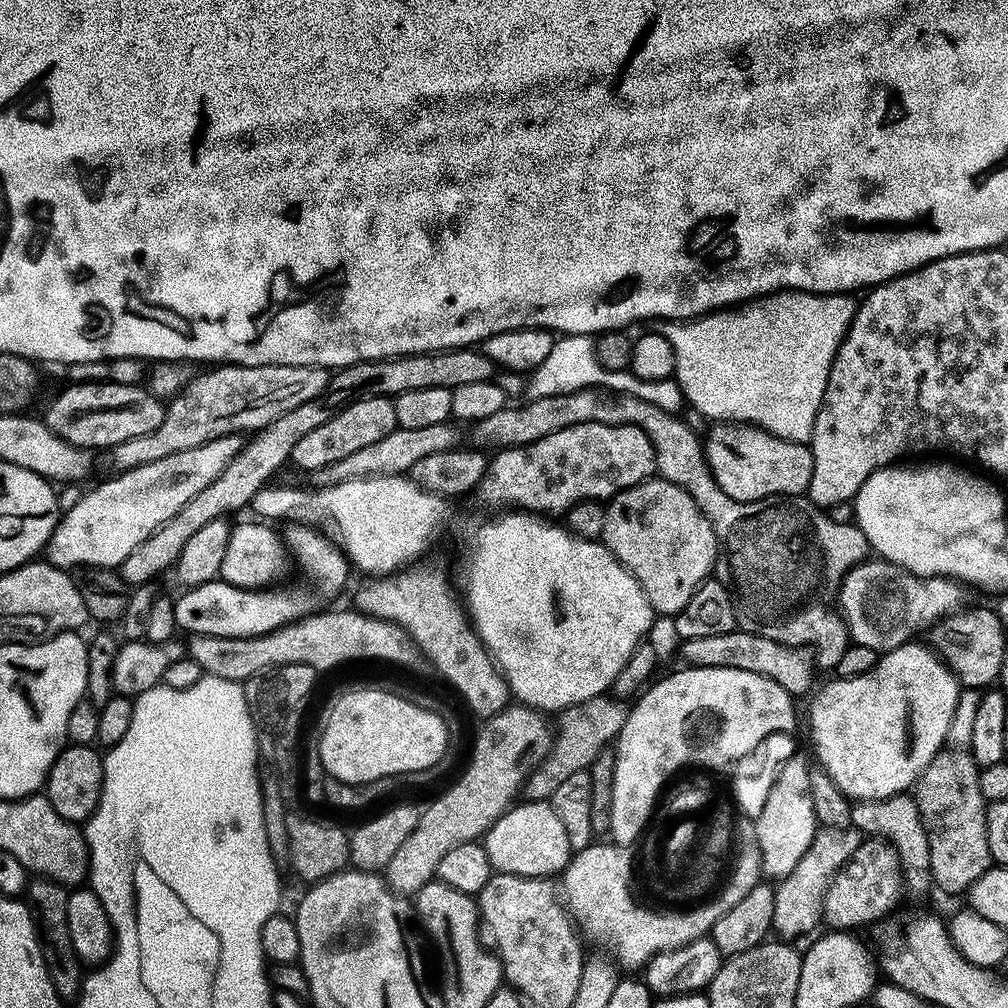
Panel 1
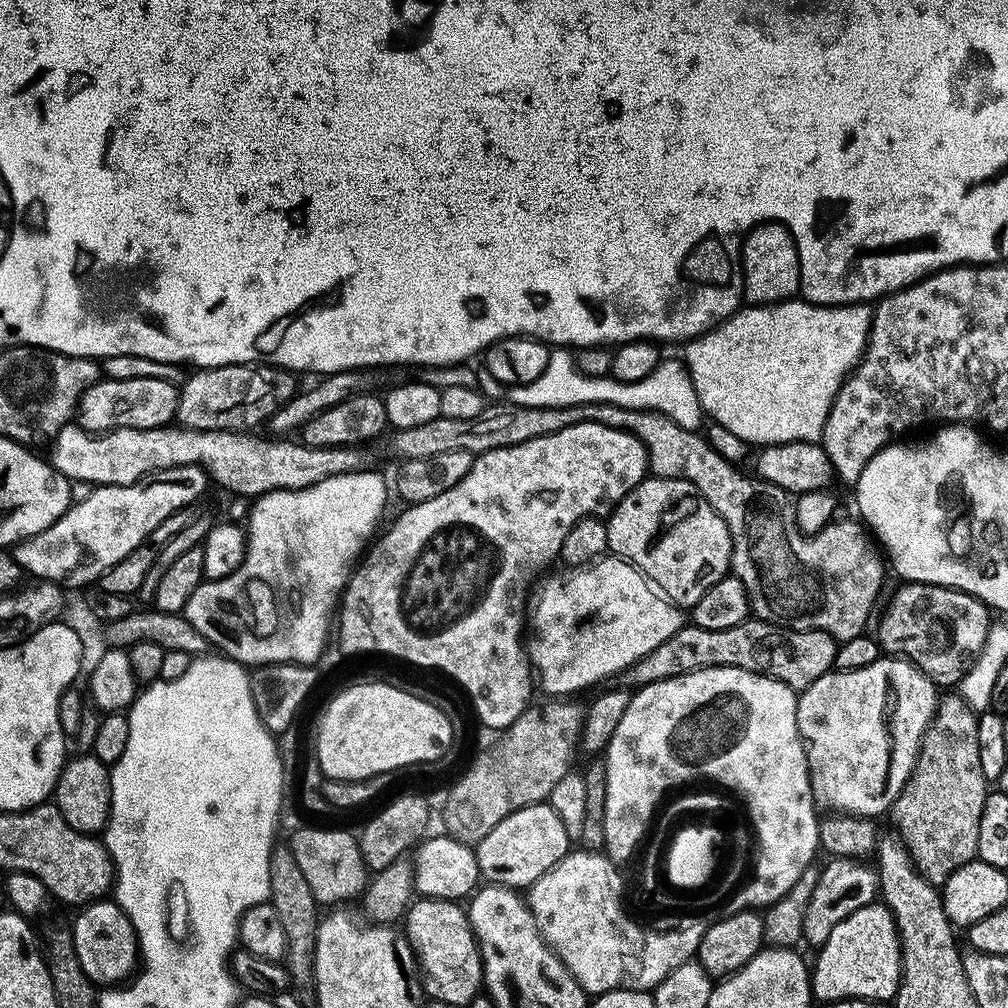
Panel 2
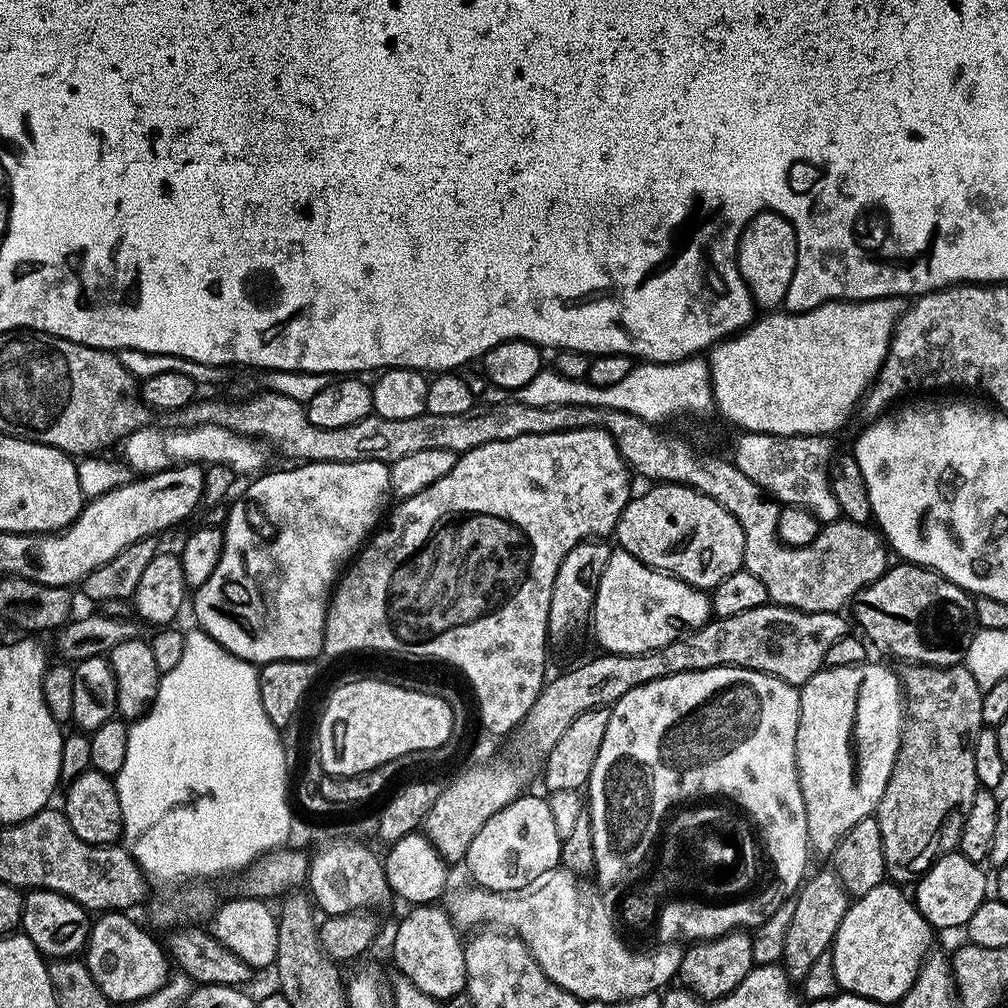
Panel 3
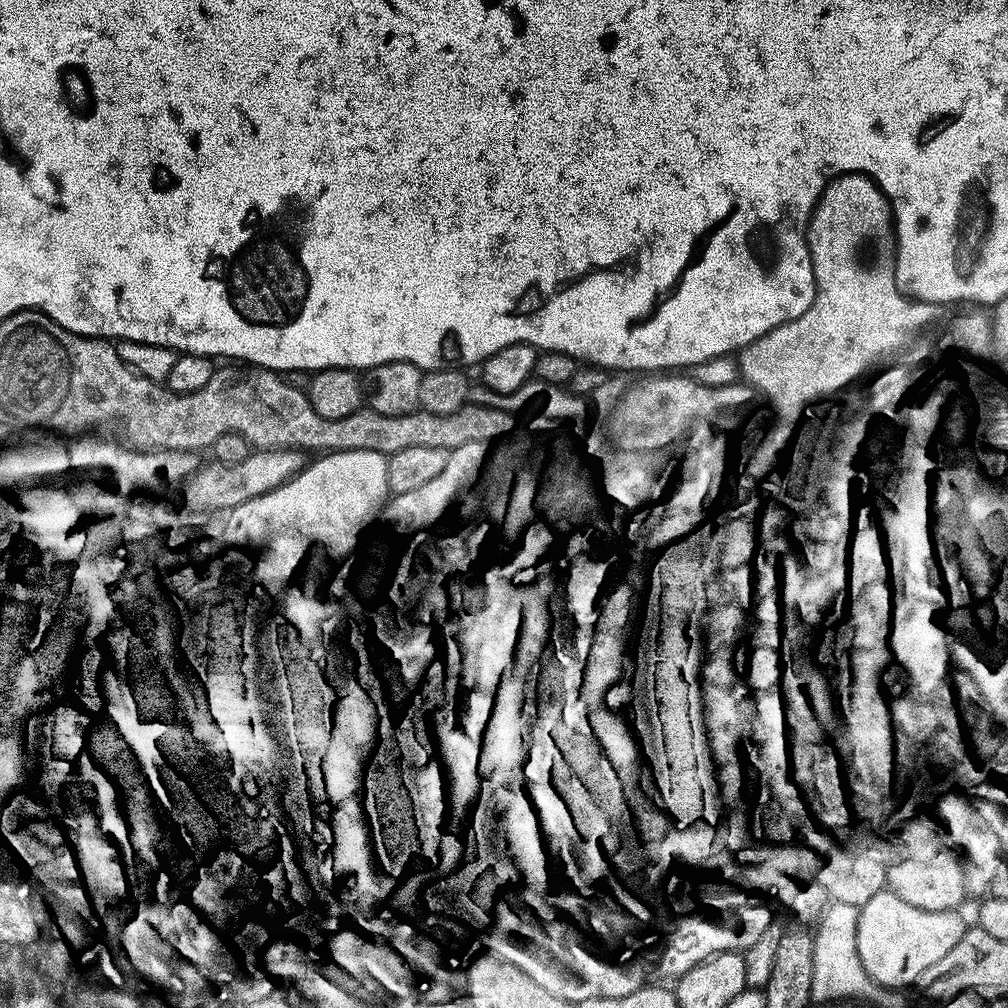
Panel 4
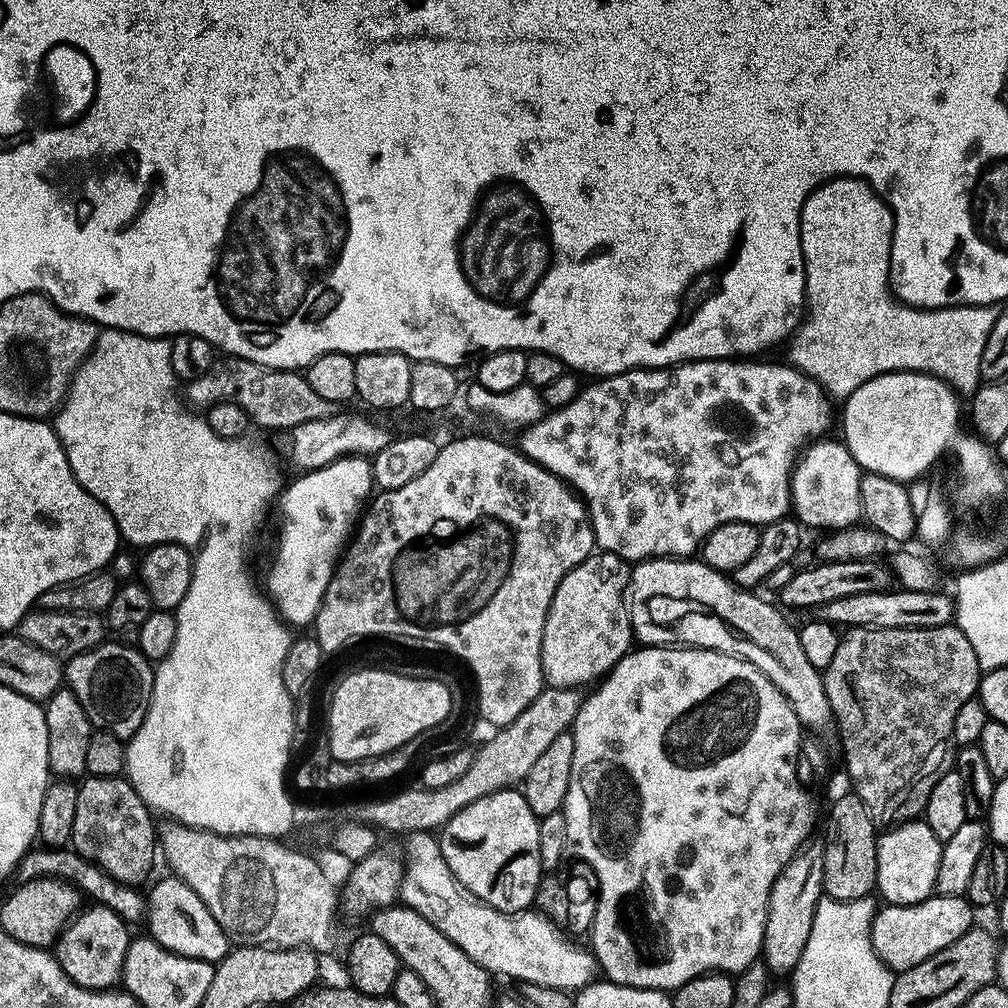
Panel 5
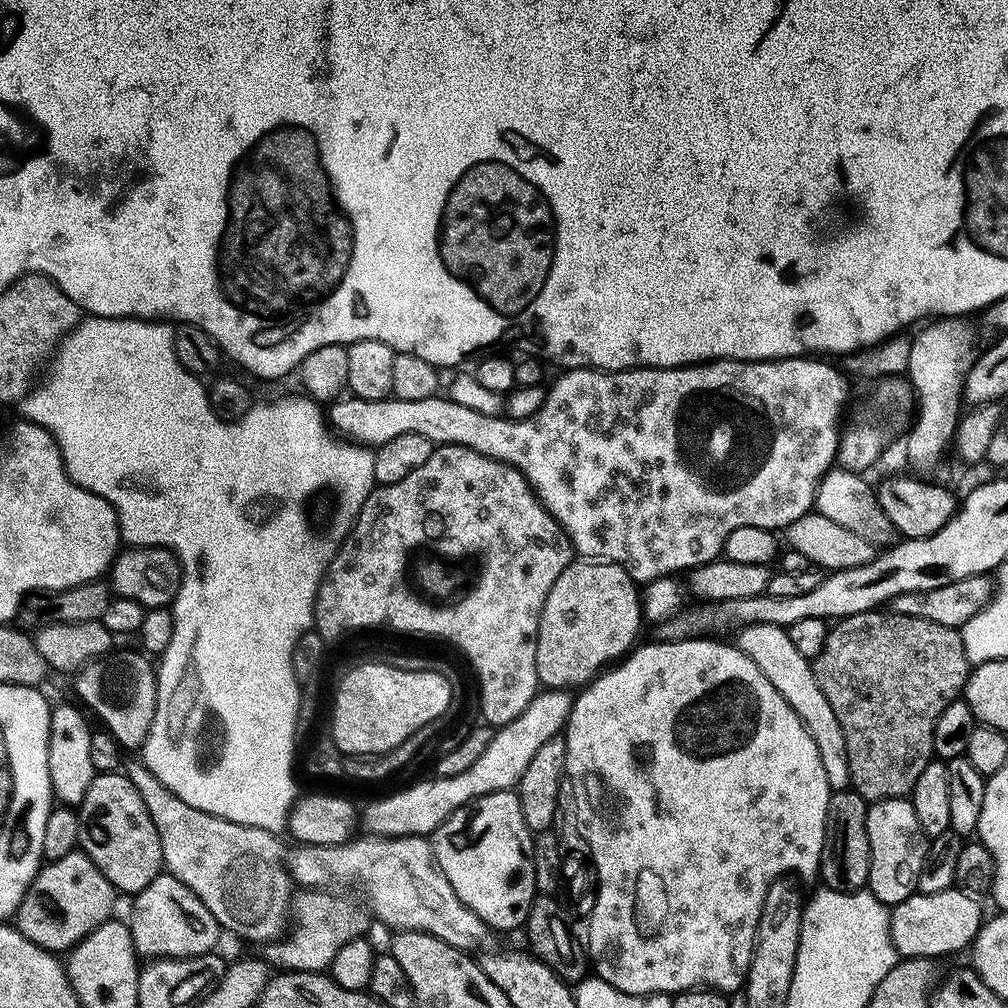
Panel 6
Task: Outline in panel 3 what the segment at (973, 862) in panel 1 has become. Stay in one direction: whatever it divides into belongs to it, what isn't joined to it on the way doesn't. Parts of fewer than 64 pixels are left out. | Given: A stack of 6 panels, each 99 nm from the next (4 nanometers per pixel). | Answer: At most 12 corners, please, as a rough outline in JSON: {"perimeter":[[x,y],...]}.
{"perimeter":[[963,663],[908,664],[898,757],[874,813],[885,865],[978,795],[984,693]]}

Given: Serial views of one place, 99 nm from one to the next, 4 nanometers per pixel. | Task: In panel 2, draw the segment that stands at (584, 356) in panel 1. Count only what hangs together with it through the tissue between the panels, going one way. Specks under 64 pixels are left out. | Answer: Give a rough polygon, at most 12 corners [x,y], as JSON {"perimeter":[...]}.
{"perimeter":[[556,346],[546,370],[508,388],[508,404],[586,402],[660,412],[691,432],[705,423],[688,367],[661,359],[642,382],[586,378]]}

